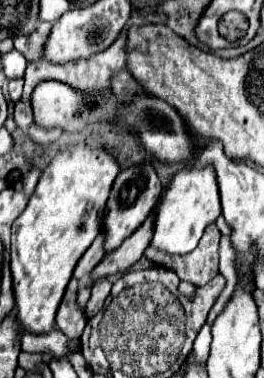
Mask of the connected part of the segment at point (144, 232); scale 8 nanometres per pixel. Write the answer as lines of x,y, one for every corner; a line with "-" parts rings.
152,216
130,238
126,238
120,248
116,248
114,252
108,252
102,258
102,262
92,270
92,282
100,278
108,278
110,274
124,272
132,264
136,264
150,244
150,230
152,230

